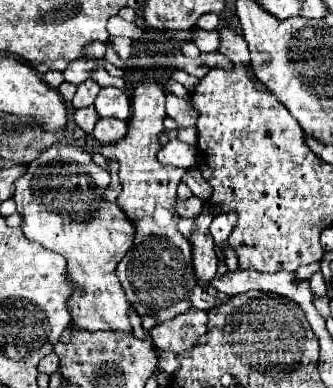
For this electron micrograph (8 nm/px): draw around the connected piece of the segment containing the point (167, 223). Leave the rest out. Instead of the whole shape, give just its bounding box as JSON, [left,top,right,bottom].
[100,81,196,323]

